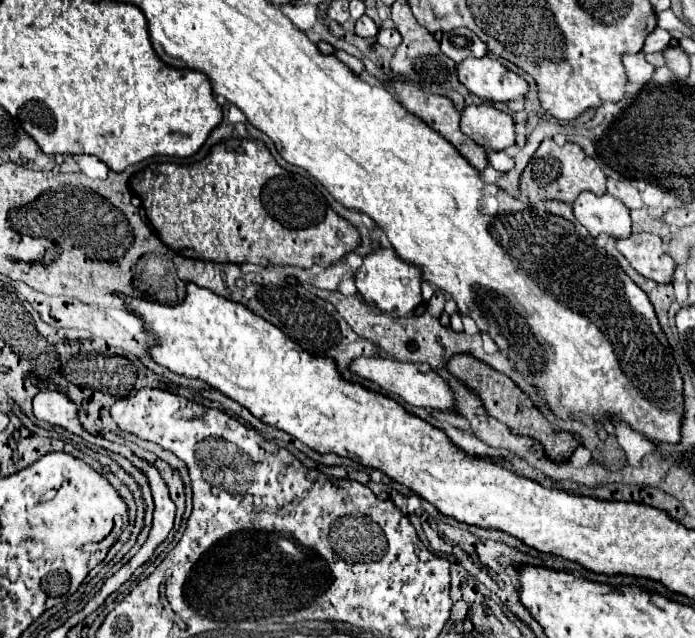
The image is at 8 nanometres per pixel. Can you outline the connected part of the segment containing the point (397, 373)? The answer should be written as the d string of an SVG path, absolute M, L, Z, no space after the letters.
M360 356L354 358L348 364L348 370L360 378L366 378L374 384L378 384L380 388L400 396L404 402L412 404L412 406L422 406L422 408L438 408L438 410L452 410L454 406L454 398L452 392L446 384L444 378L440 378L428 364L416 364L416 362L400 362L394 358L382 358L382 356Z

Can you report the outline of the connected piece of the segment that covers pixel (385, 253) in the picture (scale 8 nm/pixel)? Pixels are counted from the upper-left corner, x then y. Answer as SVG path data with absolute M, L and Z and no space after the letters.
M376 248L370 256L366 256L364 264L354 280L356 280L356 288L358 288L360 296L364 298L364 302L374 304L384 314L406 316L416 306L422 304L420 270L416 266L400 260L400 256L396 256L396 252L392 248Z

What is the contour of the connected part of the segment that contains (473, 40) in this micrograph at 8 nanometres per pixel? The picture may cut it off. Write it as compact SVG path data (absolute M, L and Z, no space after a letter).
M452 28L444 32L440 40L440 48L454 62L470 58L470 56L482 58L488 52L486 44L476 34L472 34L468 28Z

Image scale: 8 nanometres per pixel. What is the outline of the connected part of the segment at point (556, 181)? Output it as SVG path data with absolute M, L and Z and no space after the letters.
M546 138L536 150L534 158L528 162L526 170L522 172L520 186L522 190L528 192L530 202L544 202L544 200L574 202L576 196L584 190L590 190L599 196L606 194L606 180L600 166L592 158L588 158L578 144L558 146L554 140Z

